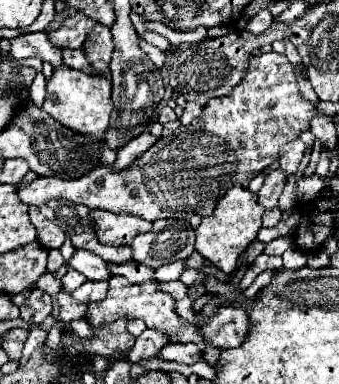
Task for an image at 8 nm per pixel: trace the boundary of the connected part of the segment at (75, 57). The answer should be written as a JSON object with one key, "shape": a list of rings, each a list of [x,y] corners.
{"shape":[[[64,48],[62,56],[64,56],[64,64],[66,66],[70,66],[74,70],[80,70],[80,72],[86,72],[86,74],[94,74],[92,64],[88,62],[88,58],[86,58],[86,54],[82,50],[68,50],[68,48]]]}

